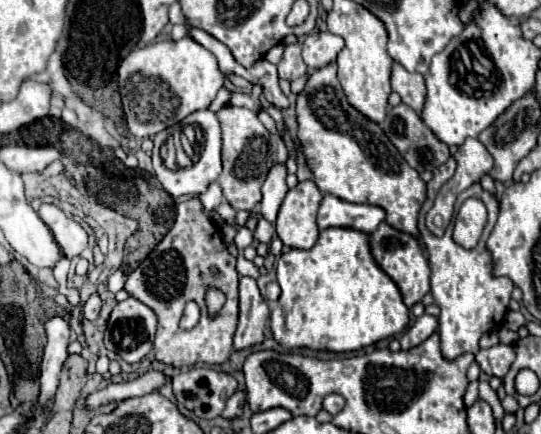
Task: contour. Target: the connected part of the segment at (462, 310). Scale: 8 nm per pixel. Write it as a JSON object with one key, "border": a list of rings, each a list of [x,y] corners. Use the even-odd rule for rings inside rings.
{"border":[[[450,158],[446,164],[438,166],[438,170],[434,170],[434,178],[428,182],[428,196],[426,202],[420,210],[418,216],[418,232],[420,232],[420,240],[424,242],[424,248],[428,252],[428,264],[432,268],[432,296],[436,300],[436,304],[440,306],[440,316],[438,316],[438,334],[442,340],[442,354],[450,360],[462,356],[464,352],[472,352],[476,354],[478,348],[478,340],[484,332],[492,332],[498,330],[500,324],[504,322],[504,314],[508,308],[508,300],[510,300],[510,292],[514,288],[514,284],[510,282],[510,278],[494,278],[490,276],[490,254],[486,250],[486,242],[478,242],[476,248],[472,250],[464,250],[462,246],[458,246],[452,240],[452,233],[456,214],[460,205],[468,198],[478,198],[484,202],[484,206],[488,208],[488,222],[484,228],[484,236],[482,240],[486,240],[496,224],[498,218],[498,200],[492,198],[488,192],[484,192],[480,188],[480,184],[474,184],[464,192],[462,192],[456,201],[455,211],[451,223],[446,228],[444,236],[434,236],[428,232],[428,228],[424,226],[424,218],[426,212],[432,208],[432,202],[440,190],[442,184],[446,184],[452,174],[454,174],[456,162],[454,158]]]}

